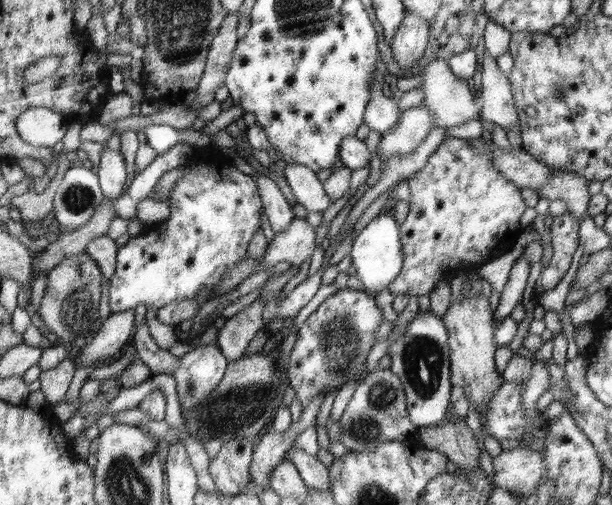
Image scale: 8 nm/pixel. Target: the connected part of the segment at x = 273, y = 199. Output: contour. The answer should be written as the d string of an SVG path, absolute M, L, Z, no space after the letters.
M264 171L253 176L260 187L260 195L264 199L264 213L267 215L273 232L283 233L295 220L291 204L281 193L275 182L265 175Z

